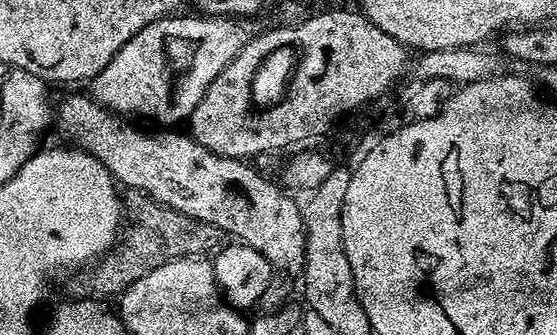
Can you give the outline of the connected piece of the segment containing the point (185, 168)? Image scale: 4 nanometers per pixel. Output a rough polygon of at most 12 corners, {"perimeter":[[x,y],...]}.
{"perimeter":[[87,94],[53,124],[122,187],[209,222],[280,273],[303,209],[250,163],[146,132]]}

